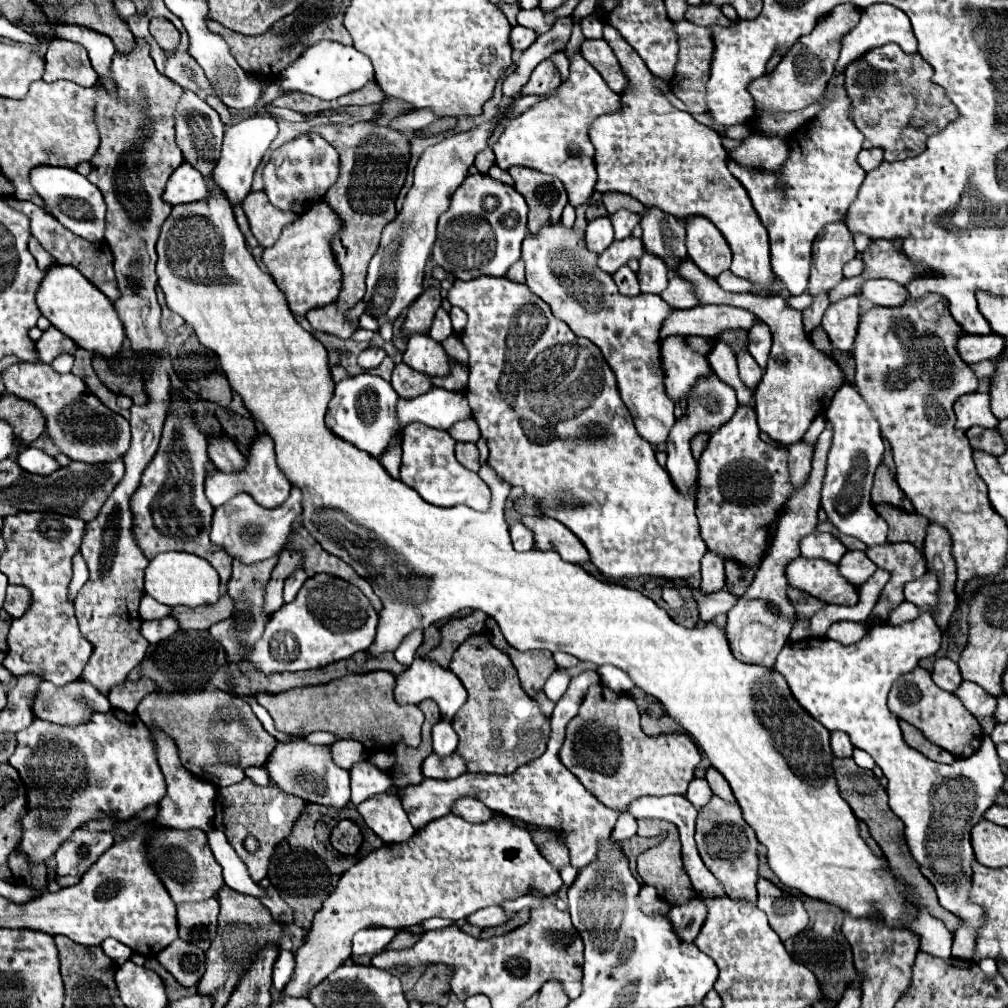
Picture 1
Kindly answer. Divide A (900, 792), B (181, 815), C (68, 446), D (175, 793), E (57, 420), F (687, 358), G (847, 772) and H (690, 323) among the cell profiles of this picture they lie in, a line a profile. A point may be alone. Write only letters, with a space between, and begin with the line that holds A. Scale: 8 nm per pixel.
A
B D
C E
F
G
H

